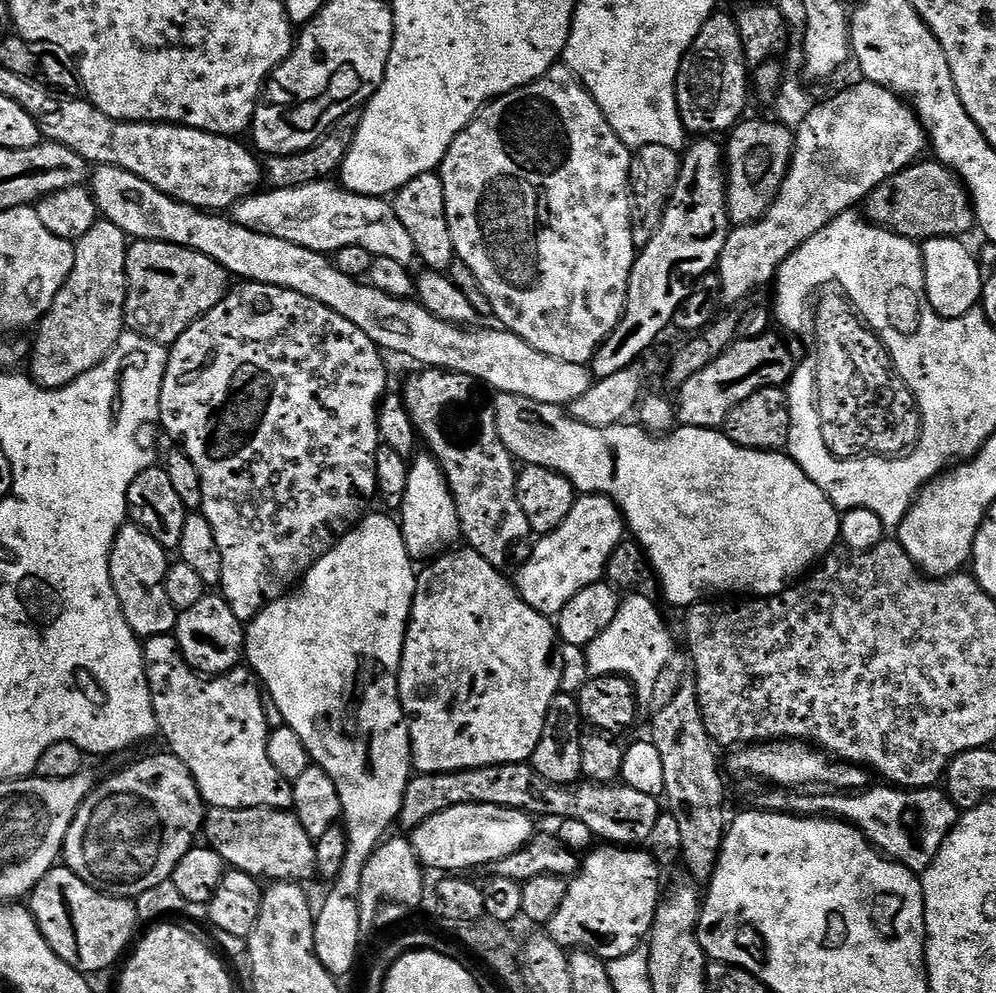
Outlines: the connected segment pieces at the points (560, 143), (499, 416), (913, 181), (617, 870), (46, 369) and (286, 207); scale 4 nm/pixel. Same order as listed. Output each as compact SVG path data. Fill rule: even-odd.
M557 62L542 78L484 105L475 118L456 135L439 166L438 175L442 190L446 194L446 222L450 222L450 238L454 238L454 250L459 263L464 263L472 271L472 276L480 283L481 290L489 296L488 304L492 307L493 314L504 323L501 325L530 346L534 346L534 350L550 354L550 358L591 365L596 351L616 329L620 315L624 312L624 303L628 297L628 279L638 255L632 237L632 194L628 183L632 154L633 149L627 148L622 138L618 138L606 114L602 114L598 102L594 102L583 82L569 68L565 68L563 63Z
M500 394L495 397L496 425L498 434L506 446L506 450L512 453L517 461L533 468L549 468L552 472L562 474L572 483L572 487L580 494L594 496L608 496L616 503L617 508L624 513L624 523L627 531L631 533L637 544L644 550L651 571L656 571L660 584L664 587L664 596L672 604L677 604L681 610L687 610L694 604L699 604L705 599L704 592L748 592L749 597L763 598L765 596L779 596L790 582L797 579L796 576L807 564L816 566L824 557L833 551L832 548L840 540L841 513L828 501L826 494L806 478L806 474L792 461L792 457L779 452L755 452L749 448L738 446L726 438L723 431L714 428L690 428L677 427L675 430L656 435L647 428L637 426L635 423L618 423L609 428L594 428L578 422L561 405L543 404L534 402L530 398Z
M917 162L903 168L878 185L866 201L867 219L878 228L886 228L889 232L897 232L899 236L917 242L943 236L967 237L967 232L977 227L976 212L972 209L972 198L968 195L967 186L945 164L924 163Z
M632 846L593 847L591 851L589 851L587 855L583 857L582 863L579 865L576 875L568 880L566 899L562 901L562 906L558 906L558 914L554 914L554 918L550 918L550 922L546 926L547 936L554 938L554 942L558 942L558 946L562 946L565 950L589 952L605 962L617 960L623 956L631 956L632 951L635 948L641 947L641 945L643 945L645 941L649 939L652 930L652 923L656 921L656 908L662 899L662 888L660 892L660 875L662 875L660 865L657 864L656 859L652 857L652 853L647 850L637 850Z
M103 218L97 219L96 225L81 240L75 241L74 270L62 286L50 306L50 310L35 329L36 341L30 344L30 364L32 360L31 379L41 388L65 388L94 366L98 366L114 350L126 331L124 307L126 306L126 258L130 240L118 226Z
M319 180L306 186L272 188L267 190L268 192L264 191L257 191L232 205L230 216L235 224L246 230L254 230L258 234L266 234L270 238L282 238L282 242L294 242L294 246L302 246L325 254L338 253L343 247L360 246L368 250L373 258L377 256L394 258L394 262L405 266L411 265L411 260L417 259L414 242L406 231L406 226L402 226L402 222L398 222L395 207L387 199L350 192L339 183L328 180Z

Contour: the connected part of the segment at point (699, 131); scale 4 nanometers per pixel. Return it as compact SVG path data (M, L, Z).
M717 10L694 38L682 58L676 79L676 101L685 133L696 138L708 138L712 132L724 132L736 127L745 115L744 107L750 96L750 69L744 56L742 38L731 15Z

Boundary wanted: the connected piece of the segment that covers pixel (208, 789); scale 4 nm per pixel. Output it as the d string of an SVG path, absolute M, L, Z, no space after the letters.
M172 634L149 636L142 647L159 735L164 735L167 751L190 770L205 805L226 810L291 809L292 781L282 778L270 762L265 697L255 675L237 666L223 676L202 679L184 660Z

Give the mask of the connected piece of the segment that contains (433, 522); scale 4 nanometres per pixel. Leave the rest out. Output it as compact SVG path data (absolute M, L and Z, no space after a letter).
M417 455L411 461L404 505L398 509L398 523L404 535L406 550L414 562L431 562L437 556L455 549L462 540L458 510L452 492L448 489L448 479L433 456L423 455Z

